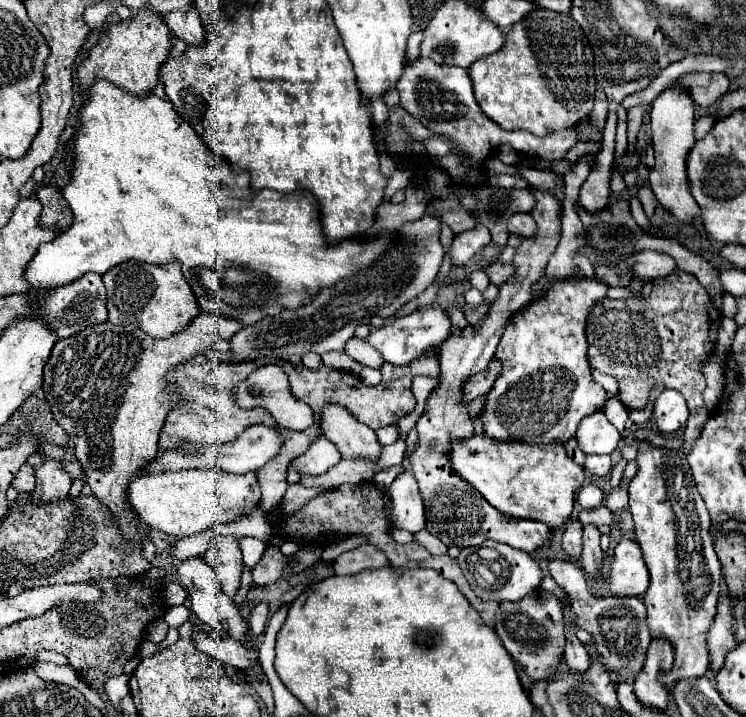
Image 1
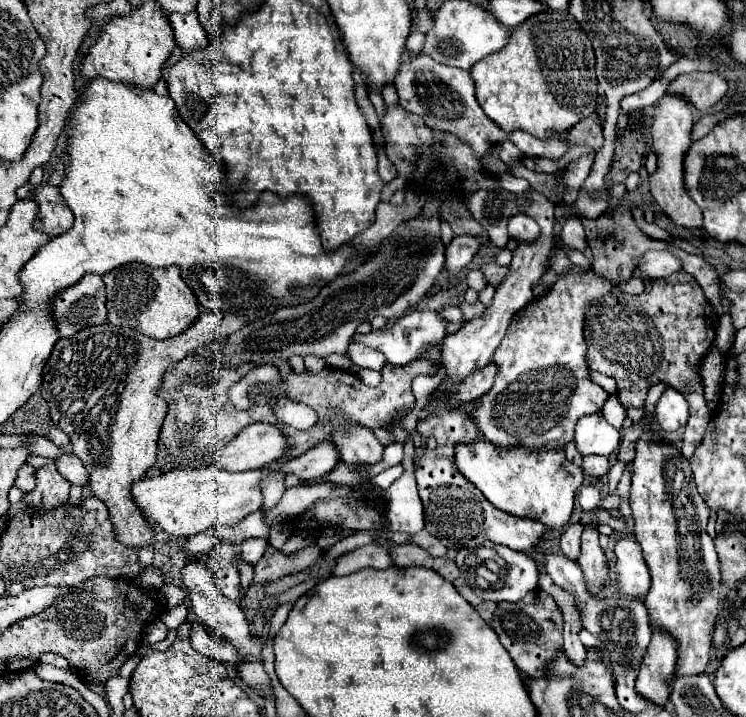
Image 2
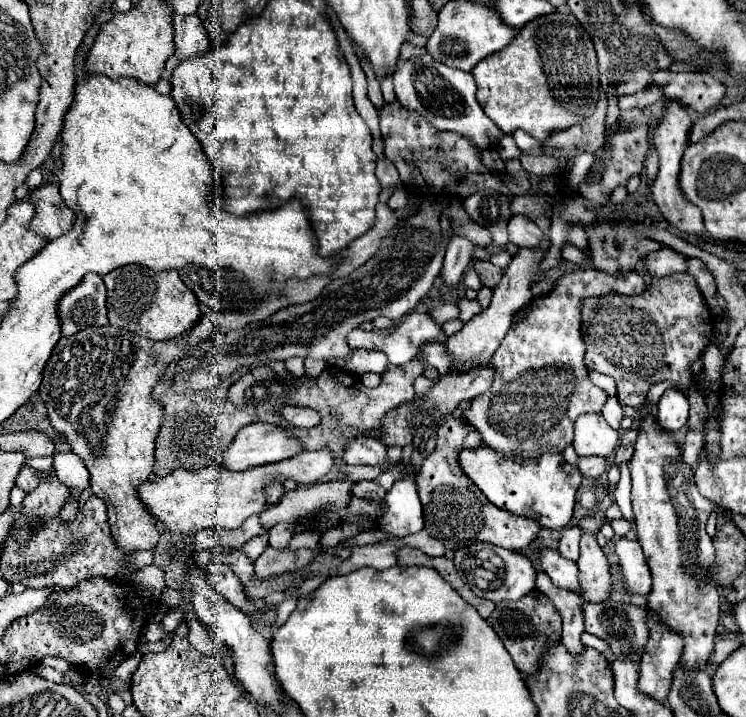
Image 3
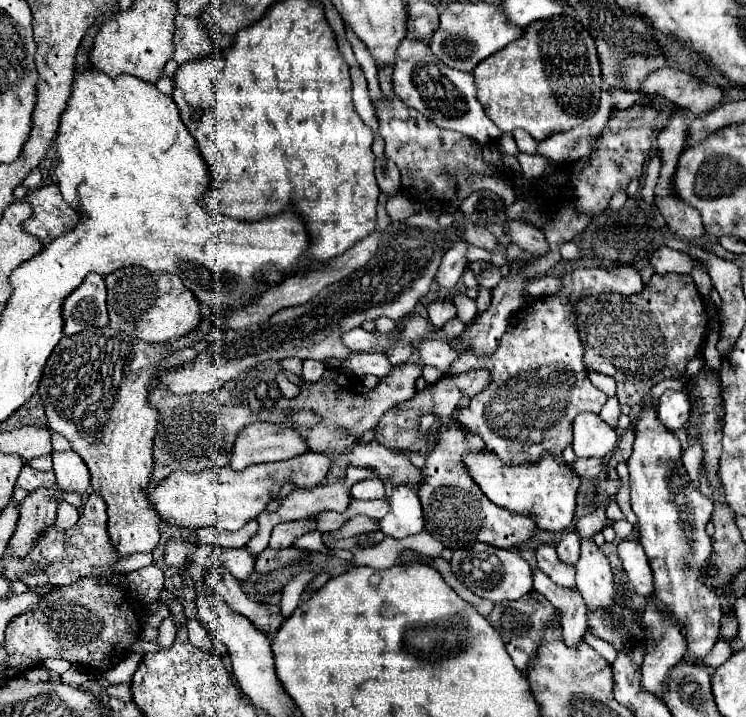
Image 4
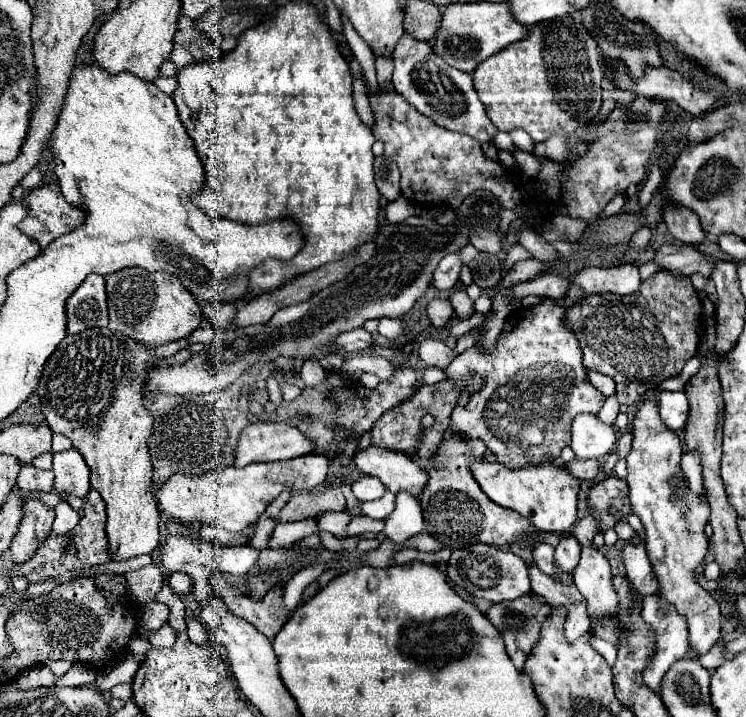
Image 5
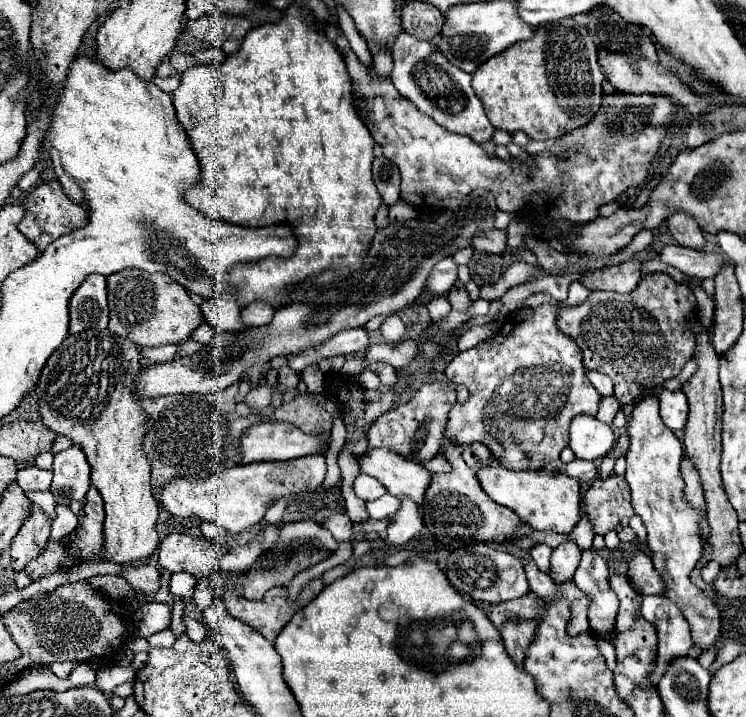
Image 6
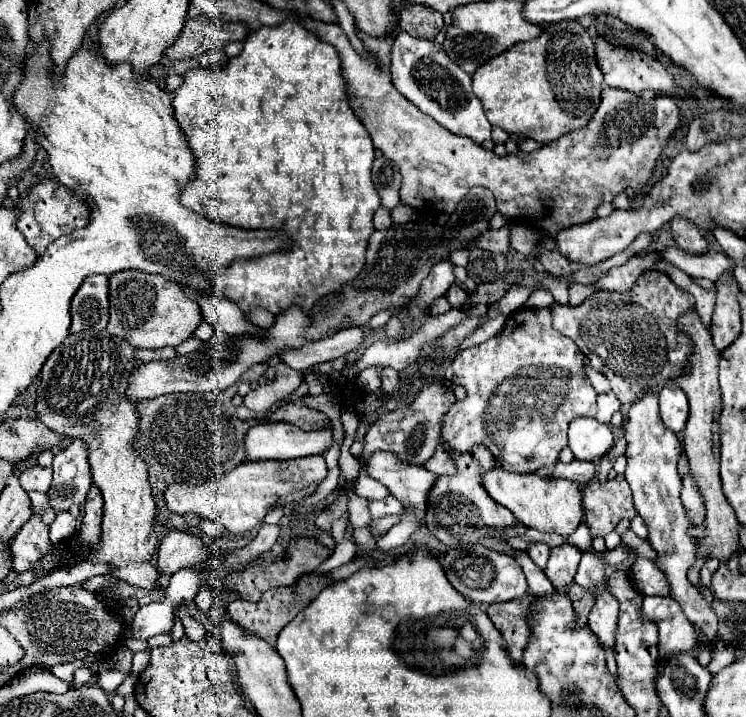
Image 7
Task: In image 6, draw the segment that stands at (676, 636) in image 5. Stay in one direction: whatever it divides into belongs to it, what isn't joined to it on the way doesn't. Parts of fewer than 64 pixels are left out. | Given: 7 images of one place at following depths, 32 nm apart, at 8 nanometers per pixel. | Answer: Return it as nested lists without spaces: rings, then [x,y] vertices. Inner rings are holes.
[[[644,596],[640,614],[658,632],[658,654],[654,658],[654,670],[648,674],[648,682],[656,688],[672,660],[690,652],[692,638],[688,632],[688,622],[680,616],[676,604],[672,604],[666,596]]]

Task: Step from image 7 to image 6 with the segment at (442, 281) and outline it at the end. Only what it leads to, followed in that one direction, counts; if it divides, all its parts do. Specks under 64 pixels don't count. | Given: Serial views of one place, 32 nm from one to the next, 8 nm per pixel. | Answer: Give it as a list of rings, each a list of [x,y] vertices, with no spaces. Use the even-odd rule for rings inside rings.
[[[446,256],[432,270],[432,276],[428,278],[426,290],[442,294],[442,292],[448,292],[456,284],[456,280],[458,280],[458,264],[456,264],[454,256]]]

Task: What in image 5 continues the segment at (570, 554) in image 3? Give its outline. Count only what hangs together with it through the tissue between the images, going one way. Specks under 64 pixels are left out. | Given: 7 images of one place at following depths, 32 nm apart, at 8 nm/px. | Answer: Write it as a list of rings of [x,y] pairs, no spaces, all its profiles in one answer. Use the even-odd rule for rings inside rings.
[[[566,534],[556,546],[556,564],[560,564],[560,568],[564,570],[574,570],[578,560],[580,560],[580,544],[576,536]]]

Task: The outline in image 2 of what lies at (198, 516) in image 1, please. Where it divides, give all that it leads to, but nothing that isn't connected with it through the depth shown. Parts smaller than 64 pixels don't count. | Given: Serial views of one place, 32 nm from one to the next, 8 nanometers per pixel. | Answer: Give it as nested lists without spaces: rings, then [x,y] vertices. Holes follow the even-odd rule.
[[[184,468],[184,470],[170,470],[156,476],[140,478],[132,484],[132,500],[140,508],[144,520],[152,524],[152,528],[160,528],[172,536],[194,536],[212,526],[234,526],[250,512],[262,508],[262,494],[260,494],[260,478],[266,470],[248,470],[240,474],[226,472],[222,468]]]

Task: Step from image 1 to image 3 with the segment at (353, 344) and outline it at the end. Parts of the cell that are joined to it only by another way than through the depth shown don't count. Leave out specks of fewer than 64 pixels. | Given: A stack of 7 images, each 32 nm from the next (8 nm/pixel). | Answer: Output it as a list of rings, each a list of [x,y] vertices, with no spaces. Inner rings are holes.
[[[352,348],[350,354],[354,358],[354,364],[346,364],[346,372],[352,372],[352,374],[364,374],[364,372],[382,374],[388,366],[388,358],[384,356],[384,352],[366,350],[366,348]]]

